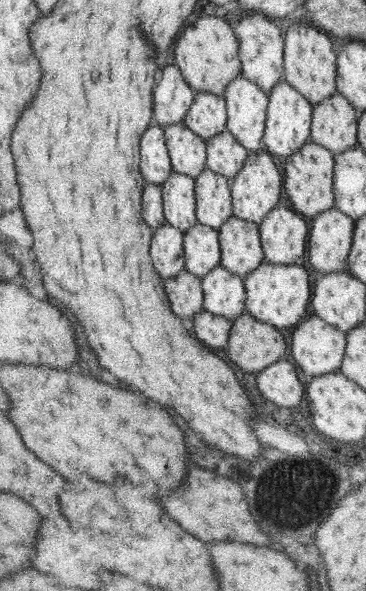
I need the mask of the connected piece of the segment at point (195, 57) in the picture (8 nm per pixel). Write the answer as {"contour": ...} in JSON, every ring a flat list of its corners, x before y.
{"contour":[[201,17,187,26,179,39,174,41,169,57,180,67,186,82,195,92,213,92,224,96,229,83,241,75,242,62,238,54,240,46,237,33,224,17]]}

